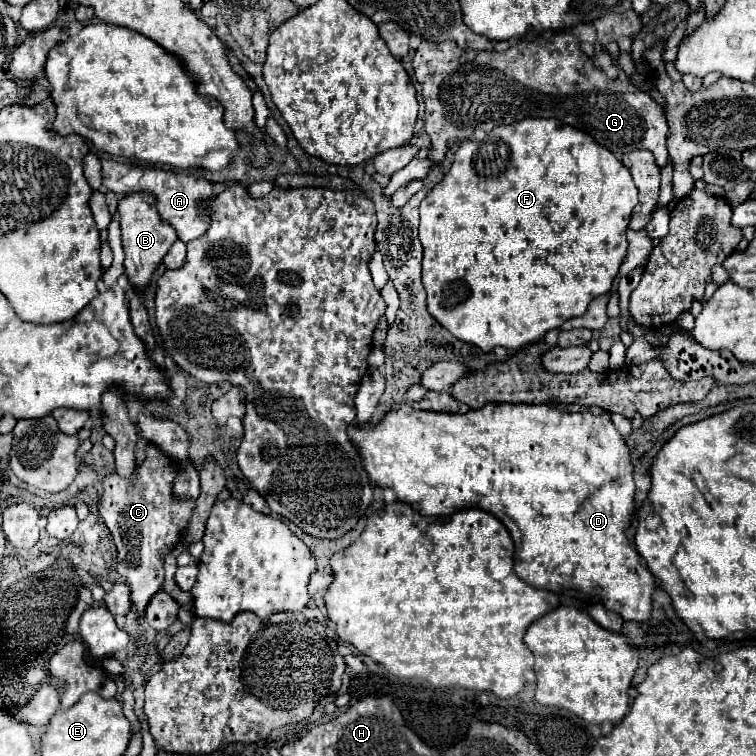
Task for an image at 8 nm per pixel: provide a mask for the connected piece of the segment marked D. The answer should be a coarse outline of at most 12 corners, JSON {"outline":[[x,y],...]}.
{"outline":[[399,406],[349,426],[423,516],[505,524],[515,574],[651,620],[609,414]]}

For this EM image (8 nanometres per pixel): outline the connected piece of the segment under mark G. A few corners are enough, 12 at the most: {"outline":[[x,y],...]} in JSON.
{"outline":[[571,32],[421,42],[431,160],[531,116],[669,162],[663,108]]}

